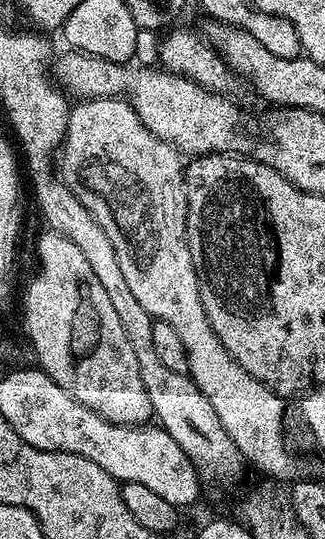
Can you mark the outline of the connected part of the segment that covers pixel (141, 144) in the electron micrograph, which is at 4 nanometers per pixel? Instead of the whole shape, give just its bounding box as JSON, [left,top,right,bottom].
[57,97,300,479]

